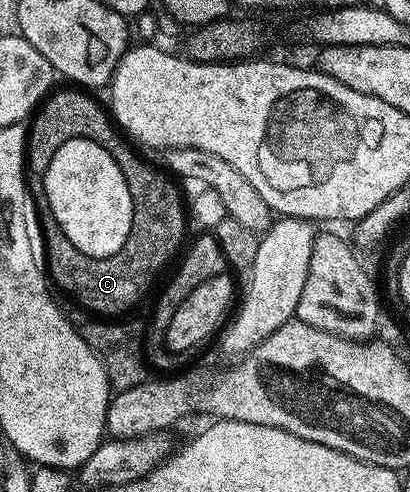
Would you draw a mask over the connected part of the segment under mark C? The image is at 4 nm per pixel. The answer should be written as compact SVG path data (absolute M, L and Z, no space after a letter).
M80 97L80 132L82 138L94 140L102 148L106 148L110 156L114 156L118 168L122 168L126 184L132 190L130 236L117 254L109 258L87 258L80 254L70 241L70 236L62 232L58 220L54 220L54 212L50 212L44 191L44 173L46 168L50 168L50 160L54 160L54 152L62 148L62 138L38 138L36 132L34 138L28 138L26 185L35 213L36 210L40 213L40 230L48 236L48 250L42 258L46 263L47 277L54 283L55 289L78 302L93 315L120 316L123 315L120 314L123 310L130 309L147 292L148 285L155 280L156 273L171 260L172 253L181 249L185 241L186 202L182 194L180 198L179 188L171 182L173 179L163 169L155 170L128 147L129 139L117 129L109 111L105 107L103 110L103 105L98 102L90 104L90 100L82 100Z

